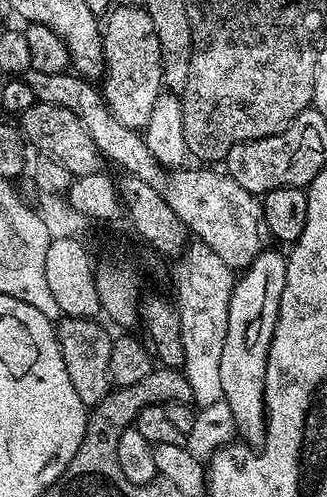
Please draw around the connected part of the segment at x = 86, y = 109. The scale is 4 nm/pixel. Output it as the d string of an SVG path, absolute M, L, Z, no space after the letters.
M29 69L23 79L35 92L40 103L61 105L79 117L101 154L108 161L115 160L125 167L126 173L153 186L173 208L188 231L200 243L215 250L231 270L247 268L264 247L263 239L267 240L269 235L268 228L261 222L261 203L253 192L244 190L239 182L222 171L207 170L205 168L208 167L205 166L197 166L197 169L189 168L190 166L174 170L165 168L149 150L144 137L136 129L123 126L109 113L100 89L78 73L63 71L44 74Z

